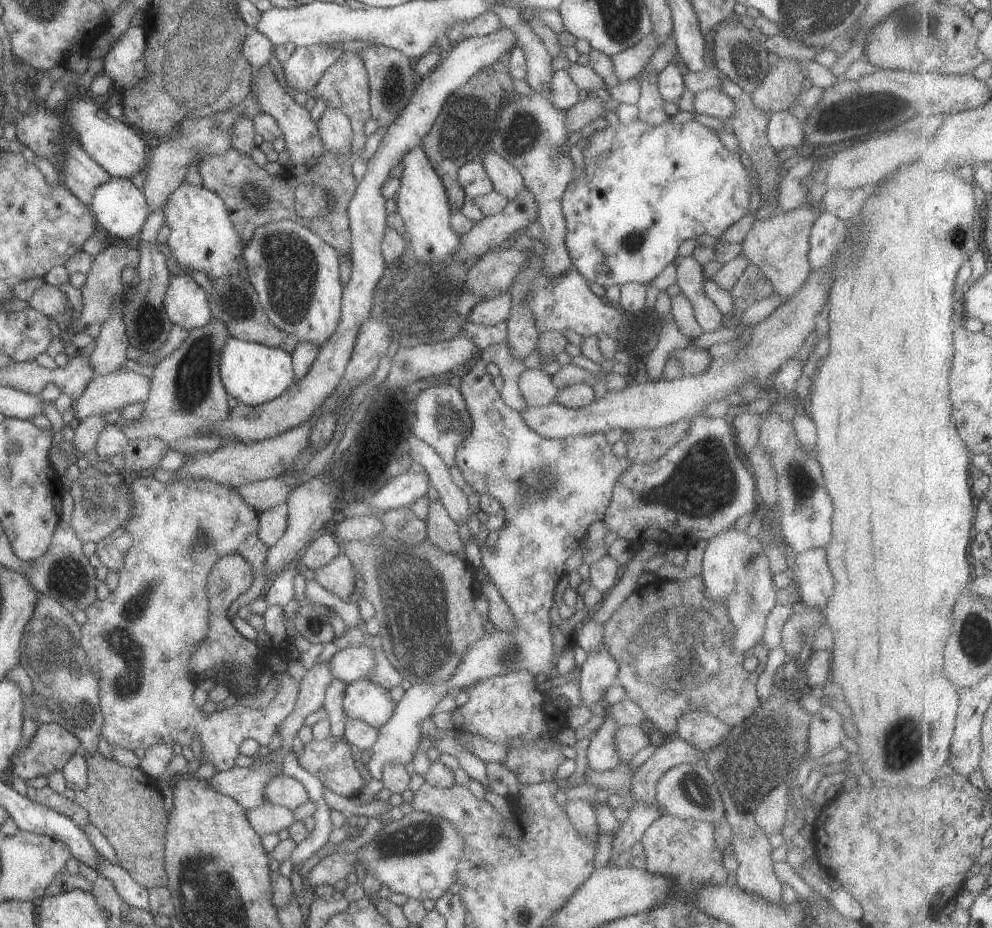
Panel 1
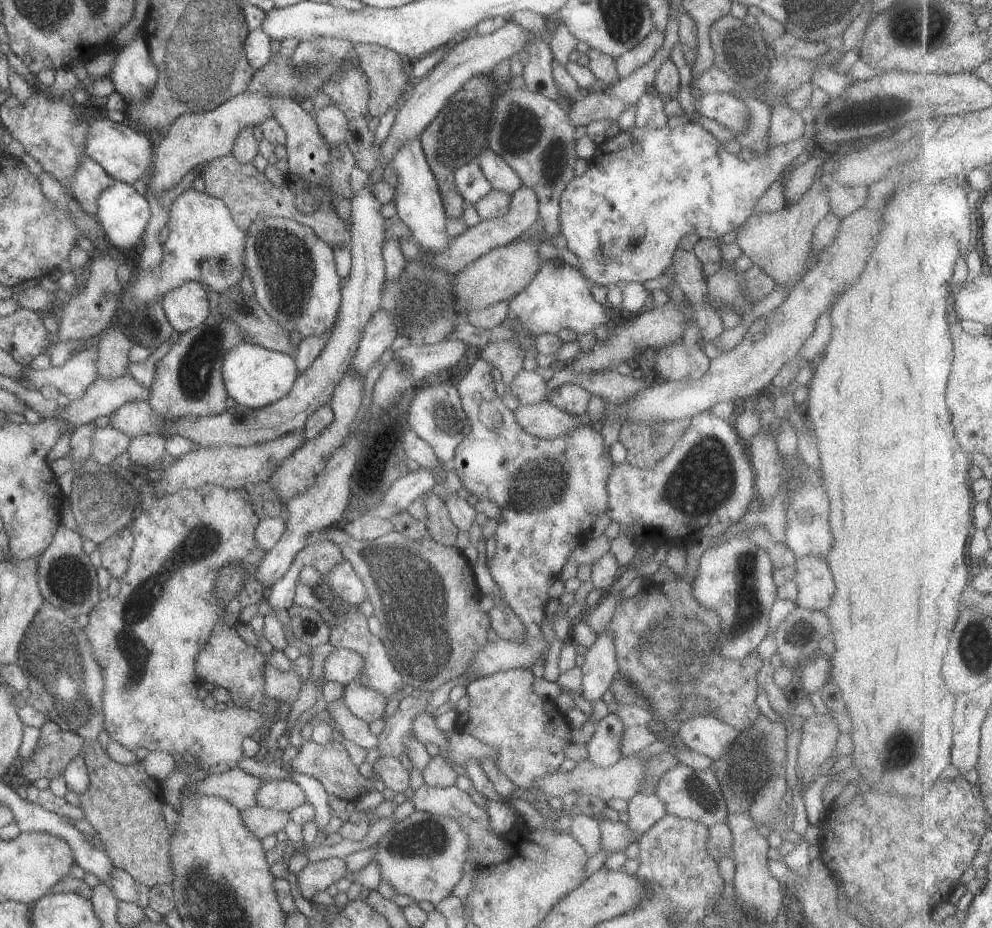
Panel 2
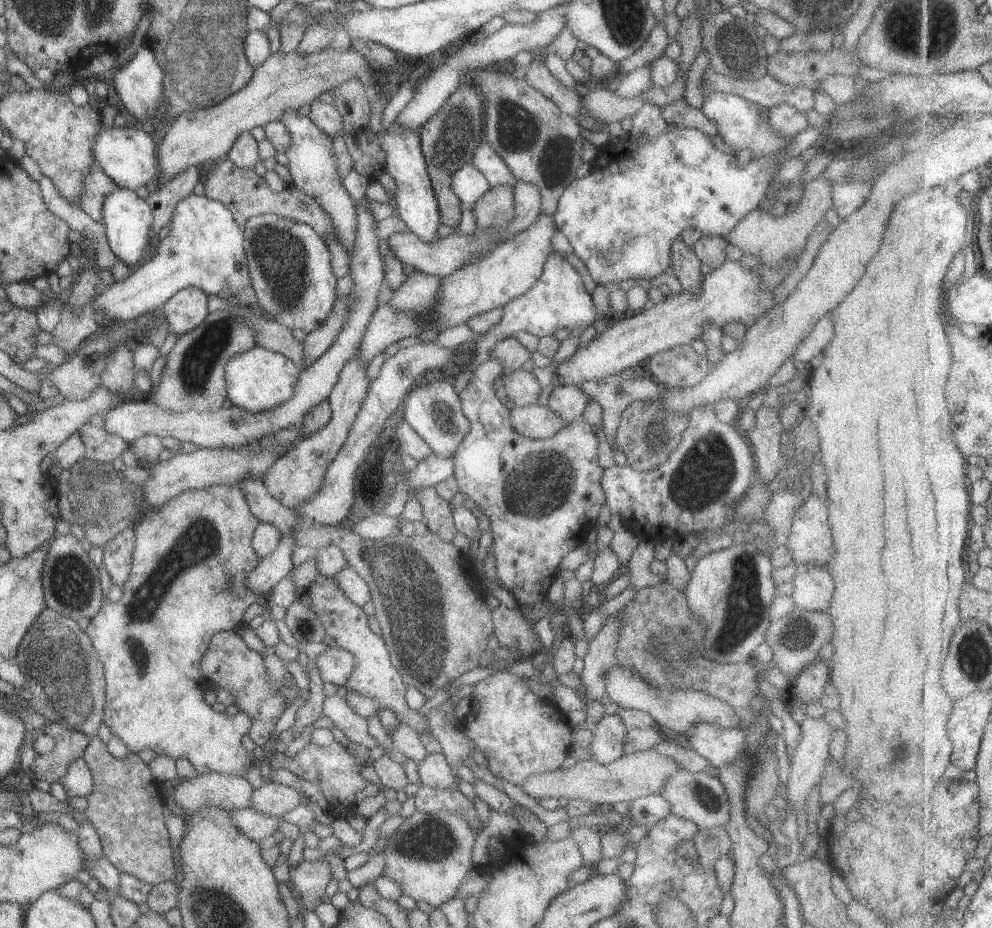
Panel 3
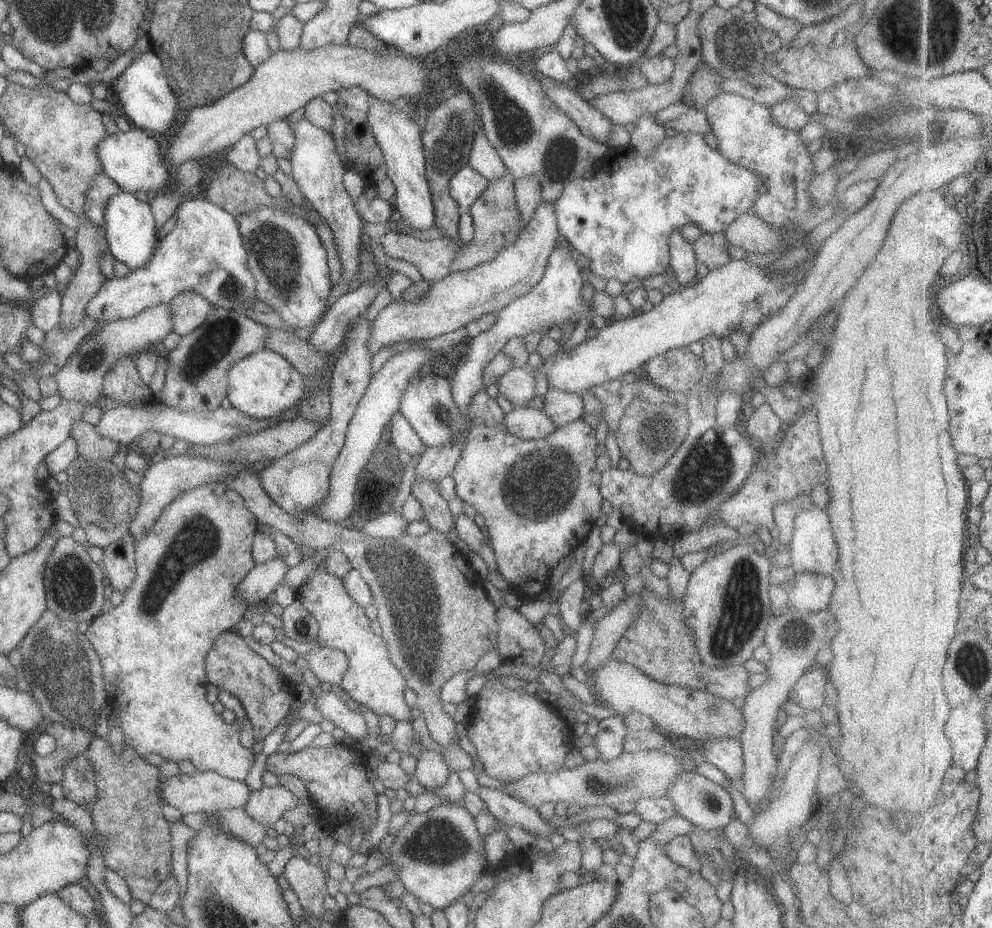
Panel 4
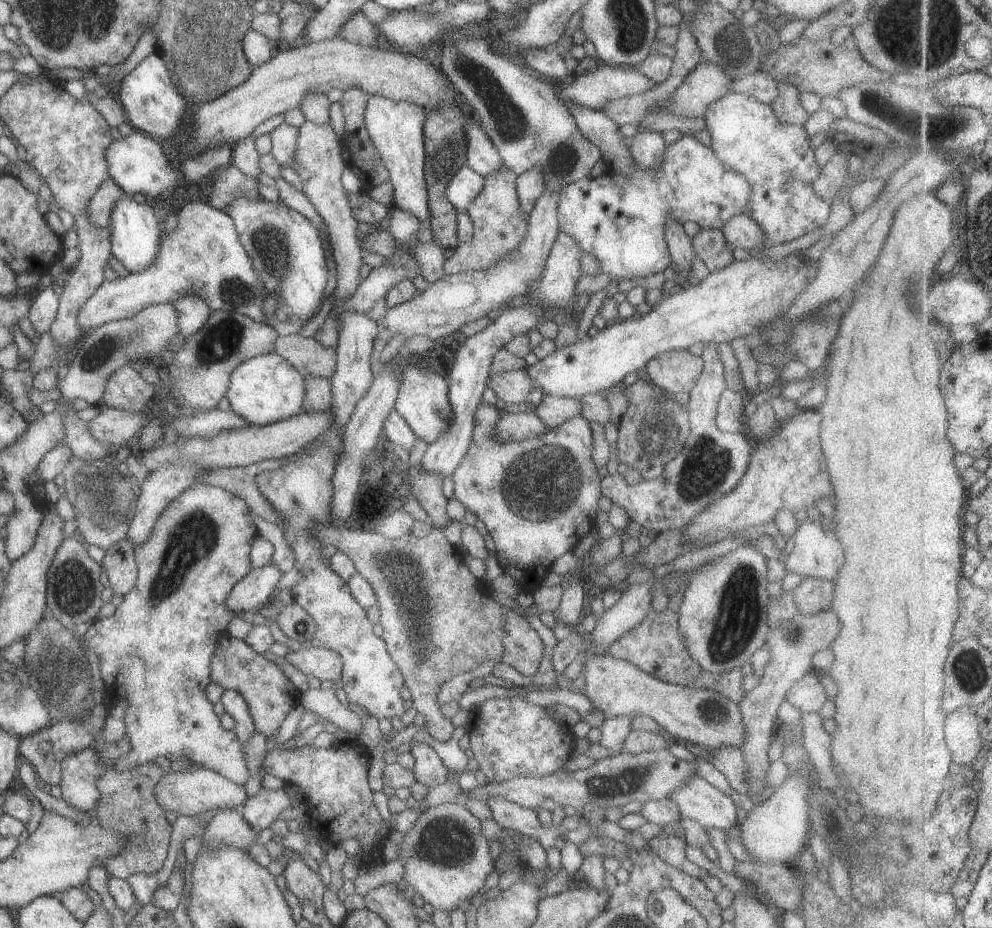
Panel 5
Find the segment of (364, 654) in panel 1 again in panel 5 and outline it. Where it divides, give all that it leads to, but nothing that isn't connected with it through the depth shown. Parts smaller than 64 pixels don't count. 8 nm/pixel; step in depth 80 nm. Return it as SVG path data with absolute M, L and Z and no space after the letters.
M304 645L298 650L289 650L283 657L287 664L297 668L306 677L315 677L334 682L340 678L342 662L340 656L329 649Z

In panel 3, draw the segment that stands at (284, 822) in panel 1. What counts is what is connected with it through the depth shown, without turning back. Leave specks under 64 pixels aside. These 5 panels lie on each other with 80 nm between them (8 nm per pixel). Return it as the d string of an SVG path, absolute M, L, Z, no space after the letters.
M249 808L231 810L229 812L231 824L249 840L258 843L276 830L280 819L267 816Z

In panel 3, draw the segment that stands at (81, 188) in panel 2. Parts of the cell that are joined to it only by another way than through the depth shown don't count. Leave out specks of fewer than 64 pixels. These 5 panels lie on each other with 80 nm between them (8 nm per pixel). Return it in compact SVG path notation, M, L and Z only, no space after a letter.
M94 164L89 174L84 178L82 193L78 202L79 208L89 215L89 218L100 222L101 205L105 195L113 192L117 188L116 184L103 174L103 171Z

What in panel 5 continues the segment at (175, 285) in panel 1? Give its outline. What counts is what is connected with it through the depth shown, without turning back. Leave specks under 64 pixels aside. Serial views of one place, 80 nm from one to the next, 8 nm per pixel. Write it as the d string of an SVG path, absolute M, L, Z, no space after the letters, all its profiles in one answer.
M197 295L180 296L171 304L176 310L178 333L184 338L197 332L205 324L211 311Z

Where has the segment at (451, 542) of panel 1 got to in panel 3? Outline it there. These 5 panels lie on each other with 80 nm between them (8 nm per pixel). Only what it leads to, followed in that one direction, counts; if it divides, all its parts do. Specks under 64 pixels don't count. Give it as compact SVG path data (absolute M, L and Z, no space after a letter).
M434 487L420 488L414 497L421 505L422 521L435 536L442 541L451 542L456 534L450 506L436 492Z

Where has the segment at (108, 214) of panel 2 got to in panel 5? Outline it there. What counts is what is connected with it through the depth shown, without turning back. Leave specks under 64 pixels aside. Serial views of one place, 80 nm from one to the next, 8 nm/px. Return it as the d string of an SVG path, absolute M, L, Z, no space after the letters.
M124 194L113 205L108 224L111 229L110 253L121 262L127 272L136 273L145 270L157 256L162 236L159 224L153 209L146 203L138 204L131 196Z

